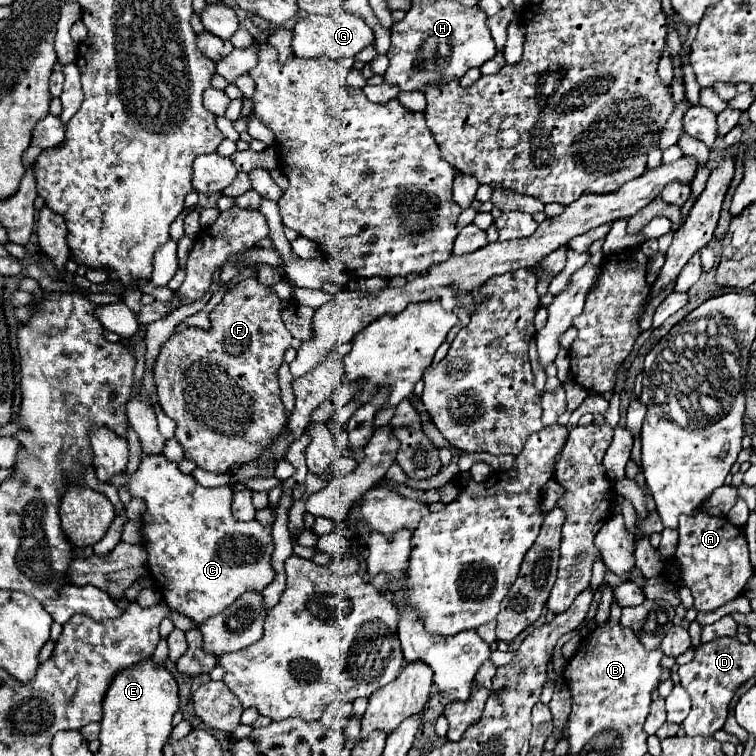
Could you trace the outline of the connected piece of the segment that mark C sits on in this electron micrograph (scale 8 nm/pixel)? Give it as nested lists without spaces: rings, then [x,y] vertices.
[[[158,454],[158,456],[146,456],[146,458],[140,462],[140,466],[138,466],[138,470],[136,470],[134,474],[118,474],[118,476],[114,476],[112,484],[116,484],[116,486],[128,486],[128,490],[130,490],[132,496],[142,498],[142,500],[146,502],[146,512],[144,512],[144,516],[142,516],[142,528],[144,528],[144,540],[142,540],[142,544],[144,544],[146,550],[148,550],[148,570],[150,570],[152,580],[156,582],[156,586],[158,586],[160,592],[164,594],[164,602],[170,604],[170,606],[172,606],[174,610],[178,610],[180,614],[186,614],[186,616],[190,616],[192,620],[196,620],[198,624],[202,624],[202,622],[208,620],[210,616],[216,616],[218,612],[222,612],[222,610],[226,610],[228,606],[232,606],[234,600],[236,600],[244,590],[254,588],[254,590],[262,592],[262,590],[274,580],[274,568],[270,566],[270,556],[272,556],[272,550],[274,550],[272,536],[270,536],[270,528],[262,528],[256,520],[252,520],[252,522],[238,522],[238,520],[234,520],[234,516],[232,516],[232,512],[230,512],[230,500],[232,500],[232,488],[230,488],[230,486],[204,488],[204,486],[200,486],[192,476],[182,474],[182,472],[178,470],[178,466],[172,464],[172,462],[168,462],[162,454]]]

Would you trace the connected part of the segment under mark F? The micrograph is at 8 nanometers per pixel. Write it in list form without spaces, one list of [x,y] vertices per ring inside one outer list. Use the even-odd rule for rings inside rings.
[[[256,278],[238,282],[224,300],[210,312],[210,328],[202,330],[190,326],[172,334],[160,348],[154,380],[158,382],[160,406],[176,422],[174,438],[184,448],[184,458],[192,460],[198,468],[226,474],[232,466],[254,460],[258,452],[286,426],[286,412],[280,400],[278,368],[284,352],[290,348],[292,336],[280,316],[280,298],[272,288],[264,288]]]

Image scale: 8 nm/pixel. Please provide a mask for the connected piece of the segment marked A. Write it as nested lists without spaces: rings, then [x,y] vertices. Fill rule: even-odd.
[[[704,510],[696,512],[694,516],[680,516],[676,562],[680,566],[684,584],[692,590],[694,608],[698,612],[712,612],[742,594],[744,586],[754,574],[742,528],[736,528],[726,518],[712,516]]]

